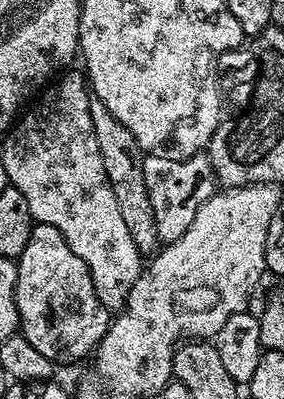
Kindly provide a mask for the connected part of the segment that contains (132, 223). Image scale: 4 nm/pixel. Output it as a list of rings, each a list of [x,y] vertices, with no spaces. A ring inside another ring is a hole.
[[[89,99],[90,120],[94,122],[94,134],[98,138],[98,150],[102,154],[102,166],[106,170],[106,178],[110,182],[110,190],[118,198],[118,210],[122,210],[122,219],[130,230],[130,238],[134,238],[134,246],[141,257],[148,258],[161,247],[158,226],[154,222],[154,206],[150,206],[150,194],[146,194],[146,178],[144,177],[145,153],[138,146],[134,134],[102,106],[98,99]]]

